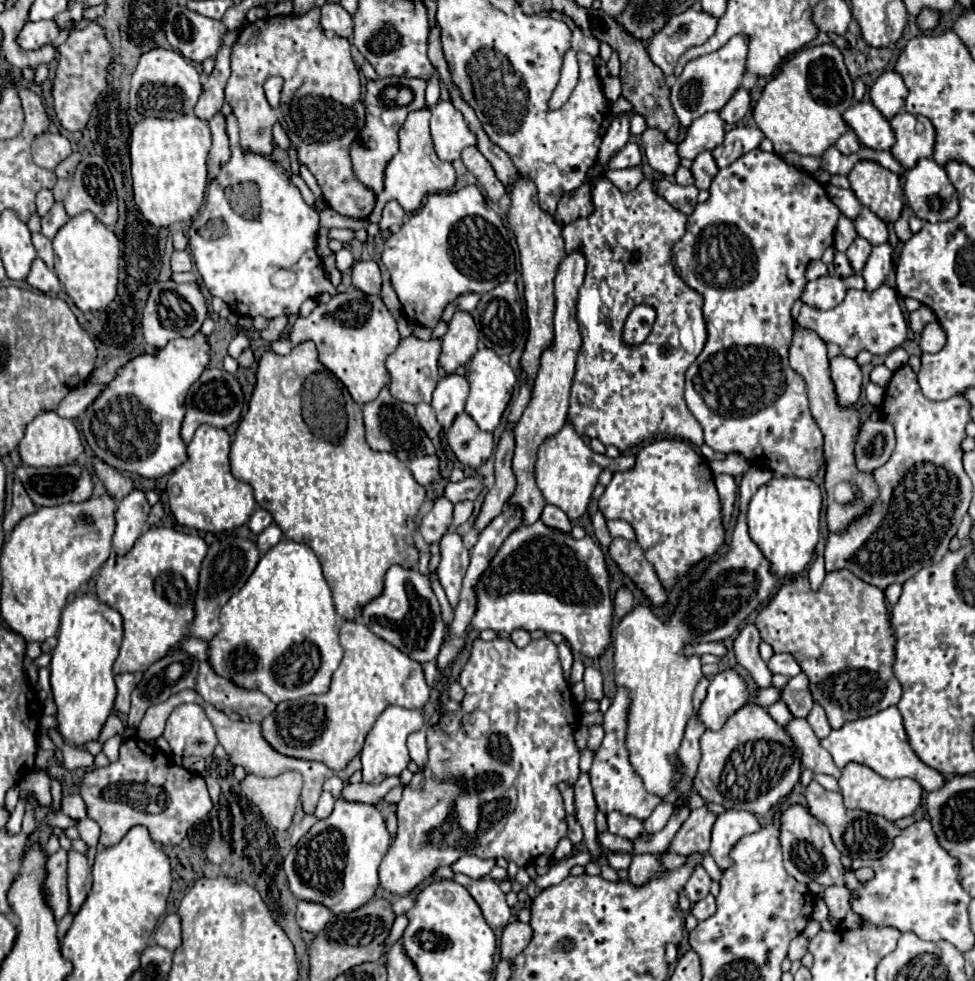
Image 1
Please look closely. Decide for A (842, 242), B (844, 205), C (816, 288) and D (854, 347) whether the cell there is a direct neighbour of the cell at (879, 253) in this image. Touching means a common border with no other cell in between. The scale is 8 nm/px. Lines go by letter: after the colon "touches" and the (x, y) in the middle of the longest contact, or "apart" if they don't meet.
A: apart
B: apart
C: touches (863, 280)
D: touches (876, 288)

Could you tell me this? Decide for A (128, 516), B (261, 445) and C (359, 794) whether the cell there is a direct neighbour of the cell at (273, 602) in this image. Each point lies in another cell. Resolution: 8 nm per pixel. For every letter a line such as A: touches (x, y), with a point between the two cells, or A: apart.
A: apart
B: touches (321, 570)
C: apart

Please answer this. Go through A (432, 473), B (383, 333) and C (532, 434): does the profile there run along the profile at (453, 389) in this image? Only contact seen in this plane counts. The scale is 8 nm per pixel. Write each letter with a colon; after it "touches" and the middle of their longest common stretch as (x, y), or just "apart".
A: apart
B: apart
C: apart

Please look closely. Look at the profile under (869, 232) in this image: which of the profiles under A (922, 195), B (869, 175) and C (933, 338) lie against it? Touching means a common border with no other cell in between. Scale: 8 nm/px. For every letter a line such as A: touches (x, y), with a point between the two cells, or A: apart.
A: apart
B: touches (875, 213)
C: apart

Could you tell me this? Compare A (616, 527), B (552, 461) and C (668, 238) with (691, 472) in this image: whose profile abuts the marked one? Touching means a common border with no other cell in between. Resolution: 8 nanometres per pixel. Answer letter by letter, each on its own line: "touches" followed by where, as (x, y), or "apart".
A: touches (625, 522)
B: touches (628, 468)
C: touches (669, 437)

